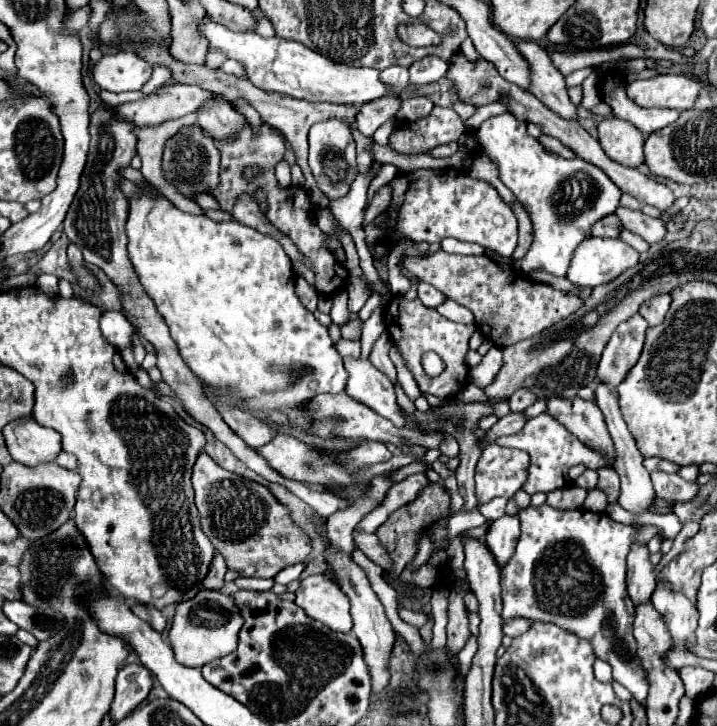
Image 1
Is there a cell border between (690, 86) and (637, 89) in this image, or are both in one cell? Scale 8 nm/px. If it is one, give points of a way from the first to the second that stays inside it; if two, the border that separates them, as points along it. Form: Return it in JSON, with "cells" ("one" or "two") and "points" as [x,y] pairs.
{"cells":"one","points":[[664,80]]}

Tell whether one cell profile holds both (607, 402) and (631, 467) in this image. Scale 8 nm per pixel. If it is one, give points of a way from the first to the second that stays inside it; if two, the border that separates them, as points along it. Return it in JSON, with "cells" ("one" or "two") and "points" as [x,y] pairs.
{"cells":"one","points":[[624,434]]}

